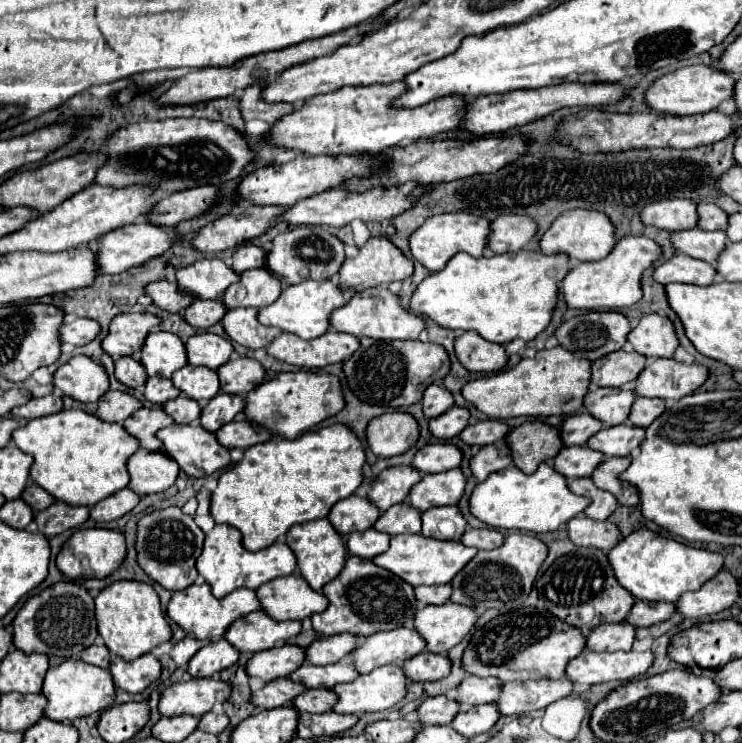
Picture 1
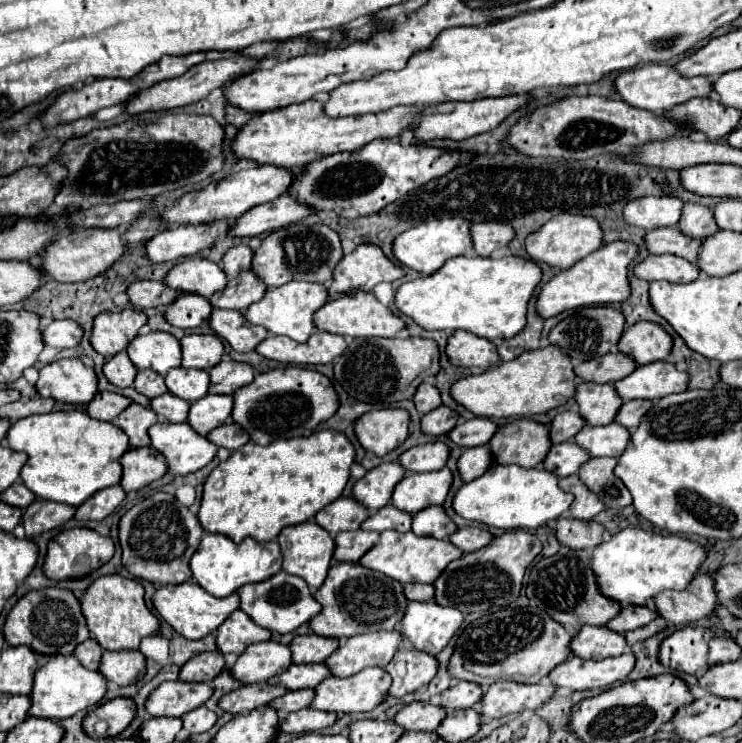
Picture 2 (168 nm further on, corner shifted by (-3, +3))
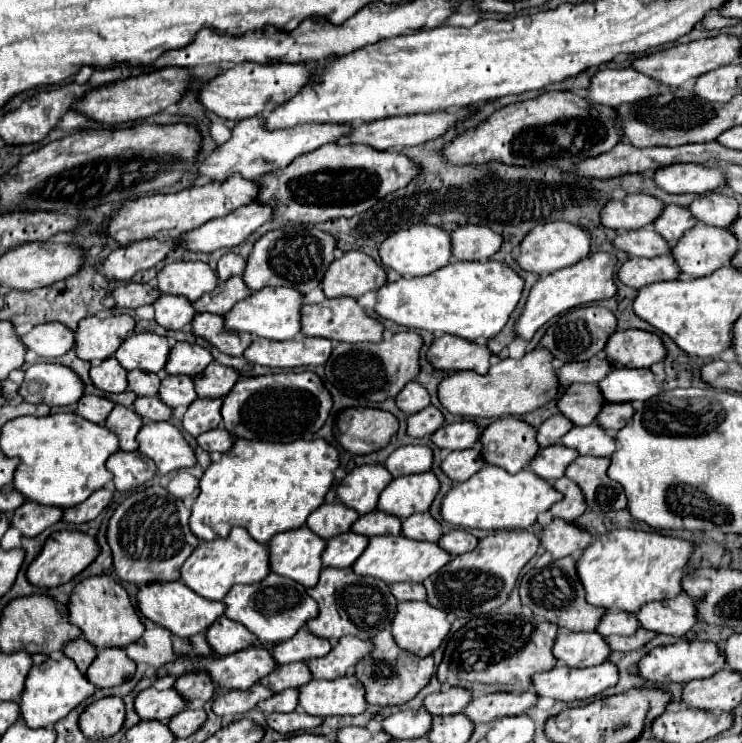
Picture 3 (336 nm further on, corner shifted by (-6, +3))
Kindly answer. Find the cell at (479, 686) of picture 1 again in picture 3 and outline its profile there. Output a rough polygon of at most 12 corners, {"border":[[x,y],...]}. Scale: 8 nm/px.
{"border":[[470,689],[428,695],[424,707],[432,715],[462,713],[474,699]]}

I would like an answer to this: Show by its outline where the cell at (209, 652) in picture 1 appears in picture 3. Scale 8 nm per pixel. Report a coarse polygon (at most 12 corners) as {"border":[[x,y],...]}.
{"border":[[190,671],[174,687],[188,701],[214,695],[212,679],[204,671]]}

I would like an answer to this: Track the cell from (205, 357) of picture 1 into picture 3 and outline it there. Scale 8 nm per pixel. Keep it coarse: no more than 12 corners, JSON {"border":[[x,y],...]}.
{"border":[[174,343],[164,371],[196,377],[214,361],[198,343]]}

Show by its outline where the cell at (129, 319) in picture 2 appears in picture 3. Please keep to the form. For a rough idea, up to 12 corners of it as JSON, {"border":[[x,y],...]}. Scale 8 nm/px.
{"border":[[134,317],[82,319],[78,357],[104,361],[118,351]]}

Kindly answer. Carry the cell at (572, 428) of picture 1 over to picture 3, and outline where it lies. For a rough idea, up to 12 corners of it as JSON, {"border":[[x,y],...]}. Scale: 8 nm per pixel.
{"border":[[562,413],[546,419],[538,429],[542,447],[556,445],[574,423]]}

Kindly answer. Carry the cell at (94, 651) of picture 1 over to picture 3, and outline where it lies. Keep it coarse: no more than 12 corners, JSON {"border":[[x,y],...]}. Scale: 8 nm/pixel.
{"border":[[86,639],[70,641],[64,655],[84,671],[96,657],[96,649]]}

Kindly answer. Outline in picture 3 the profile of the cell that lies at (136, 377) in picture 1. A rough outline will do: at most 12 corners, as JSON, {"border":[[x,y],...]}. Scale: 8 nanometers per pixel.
{"border":[[108,357],[90,369],[94,385],[126,391],[124,367]]}

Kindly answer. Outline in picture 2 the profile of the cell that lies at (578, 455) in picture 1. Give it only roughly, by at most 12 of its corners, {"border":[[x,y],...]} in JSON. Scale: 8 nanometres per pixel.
{"border":[[575,443],[549,449],[543,467],[557,477],[579,471],[589,455]]}

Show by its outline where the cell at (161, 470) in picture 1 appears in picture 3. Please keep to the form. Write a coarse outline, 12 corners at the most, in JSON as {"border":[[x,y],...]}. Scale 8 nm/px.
{"border":[[116,451],[106,467],[116,491],[132,491],[156,475],[140,451]]}

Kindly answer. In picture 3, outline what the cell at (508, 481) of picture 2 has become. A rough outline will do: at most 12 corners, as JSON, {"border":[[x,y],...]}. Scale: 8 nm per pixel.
{"border":[[484,465],[444,497],[464,529],[526,529],[562,493]]}

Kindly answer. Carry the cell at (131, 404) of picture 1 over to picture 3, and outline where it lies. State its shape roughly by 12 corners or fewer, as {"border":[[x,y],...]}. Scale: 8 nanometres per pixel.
{"border":[[84,395],[76,413],[92,423],[104,423],[114,401]]}

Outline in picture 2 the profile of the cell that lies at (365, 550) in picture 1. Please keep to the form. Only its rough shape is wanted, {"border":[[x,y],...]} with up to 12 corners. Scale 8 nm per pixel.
{"border":[[343,531],[335,537],[335,561],[359,561],[379,535]]}

